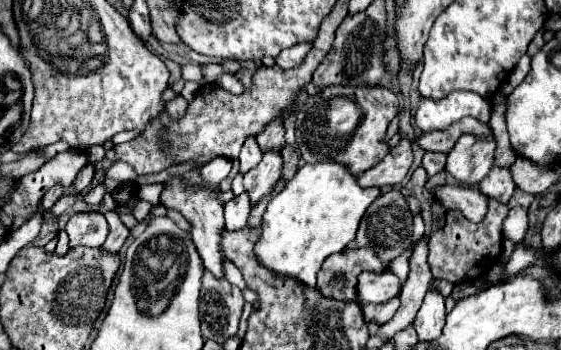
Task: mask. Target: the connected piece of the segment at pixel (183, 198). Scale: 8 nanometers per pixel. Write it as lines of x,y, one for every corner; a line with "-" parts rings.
173,178
173,186
167,186
161,192
161,204
165,204
167,208
175,208
179,210
185,220
191,224
191,238
197,246
197,252
203,258
205,268
215,274
215,278
223,278
223,262
225,262
225,254
221,252
221,232
225,228
223,224
223,204
215,198
215,194
211,194
205,188
197,188
191,184
181,182
179,178

